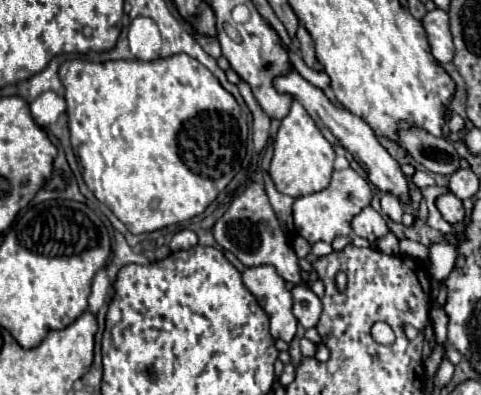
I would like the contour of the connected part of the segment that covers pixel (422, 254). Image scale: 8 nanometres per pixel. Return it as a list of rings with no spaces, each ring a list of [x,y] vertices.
[[[404,239],[404,245],[402,245],[402,251],[404,255],[408,255],[410,259],[428,259],[428,247],[422,245],[422,243],[416,243],[416,241],[410,241],[410,239]]]

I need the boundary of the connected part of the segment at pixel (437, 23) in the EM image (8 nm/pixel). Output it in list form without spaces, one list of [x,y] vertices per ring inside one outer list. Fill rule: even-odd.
[[[434,9],[428,11],[422,19],[432,55],[440,61],[440,63],[450,63],[452,55],[454,55],[454,43],[450,39],[450,27],[448,27],[448,13],[442,9]]]

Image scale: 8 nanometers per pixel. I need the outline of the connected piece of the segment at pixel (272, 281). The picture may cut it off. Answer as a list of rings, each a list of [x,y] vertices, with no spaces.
[[[270,265],[250,267],[242,273],[242,279],[246,289],[270,317],[272,337],[290,343],[296,335],[296,317],[292,315],[292,295],[284,279]]]

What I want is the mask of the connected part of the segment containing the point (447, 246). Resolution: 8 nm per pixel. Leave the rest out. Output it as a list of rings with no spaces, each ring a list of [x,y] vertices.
[[[436,243],[430,247],[430,261],[432,261],[432,277],[442,283],[442,279],[450,273],[450,267],[454,267],[456,259],[454,243]]]

